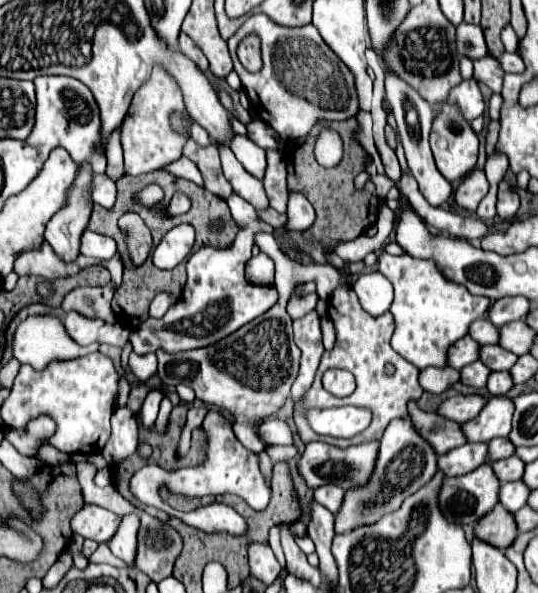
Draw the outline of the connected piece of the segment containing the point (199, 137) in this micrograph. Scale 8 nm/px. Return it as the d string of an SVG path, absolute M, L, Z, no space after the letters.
M192 124L192 132L190 132L190 138L198 144L198 146L208 146L208 144L212 144L212 140L210 140L210 136L204 132L204 128L200 128L198 124Z

